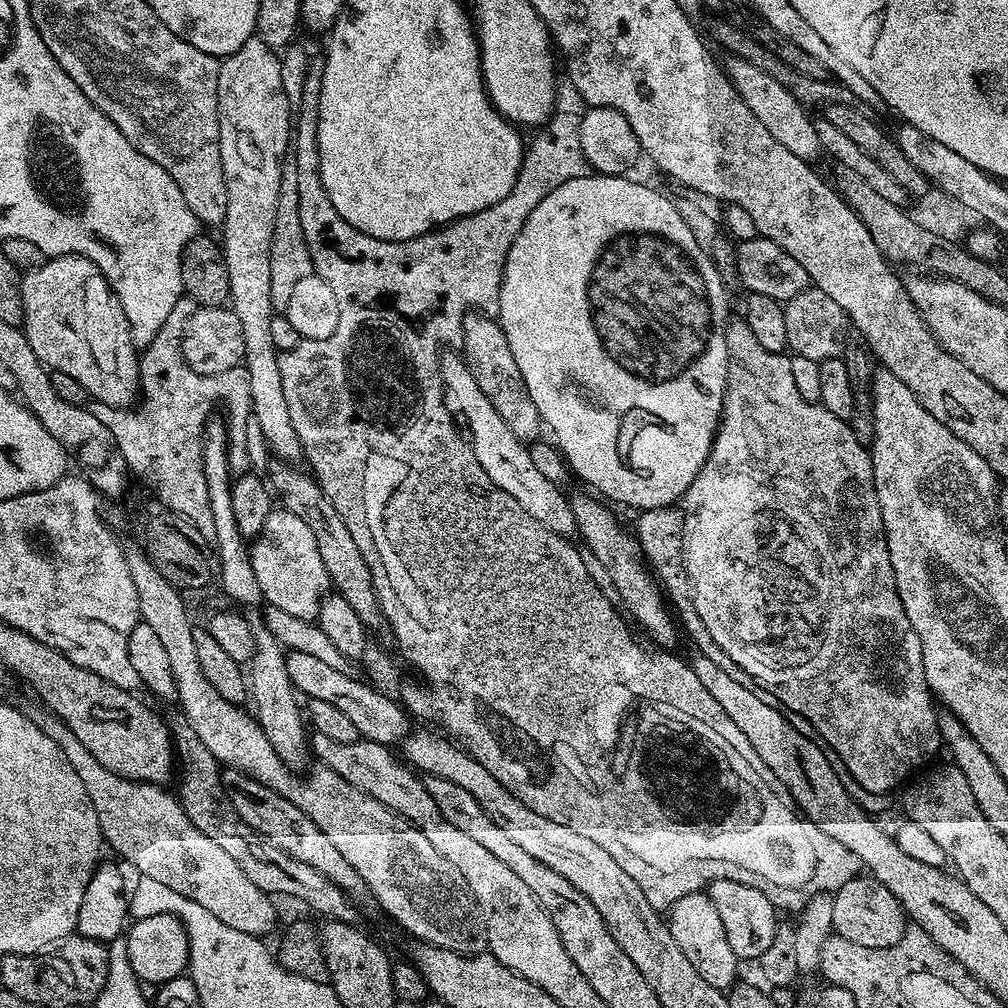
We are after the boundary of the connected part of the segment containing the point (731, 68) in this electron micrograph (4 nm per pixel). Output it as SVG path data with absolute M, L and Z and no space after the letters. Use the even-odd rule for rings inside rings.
M739 58L729 61L729 64L726 64L727 74L746 106L750 106L754 118L758 118L758 122L762 122L762 126L766 126L766 130L770 130L770 134L774 134L774 138L778 138L778 142L786 146L786 150L798 154L798 158L816 162L816 159L822 156L822 149L813 117L810 118L804 113L807 112L805 105L800 104L798 98L794 98L794 94L790 94L786 86L782 86L782 82L770 78L770 74L766 74L758 66Z

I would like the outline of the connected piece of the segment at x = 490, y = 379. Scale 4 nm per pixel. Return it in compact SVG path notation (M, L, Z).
M479 310L467 312L460 324L458 344L465 362L468 363L470 374L474 374L474 382L478 382L482 394L490 398L490 406L498 410L502 422L506 422L506 426L518 439L535 441L539 437L536 435L542 432L538 406L534 406L534 398L530 398L530 390L526 390L526 378L522 378L522 370L518 370L514 354L510 354L510 342L506 342L506 334L499 323Z

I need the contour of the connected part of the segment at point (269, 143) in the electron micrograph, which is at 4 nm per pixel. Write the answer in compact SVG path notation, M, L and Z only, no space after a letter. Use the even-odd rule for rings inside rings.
M259 38L248 40L234 54L220 60L218 70L218 130L220 131L220 153L222 174L226 182L226 218L222 225L224 240L222 251L226 270L230 278L230 309L242 322L245 338L243 371L250 378L252 414L256 415L265 434L265 440L273 453L284 462L299 461L302 456L300 439L290 422L290 406L286 406L286 393L282 390L282 375L278 370L280 353L274 346L270 334L270 322L274 309L270 302L270 246L274 238L274 222L278 214L278 194L282 178L282 161L290 148L290 137L294 132L294 110L288 101L286 90L282 90L282 66L277 49Z

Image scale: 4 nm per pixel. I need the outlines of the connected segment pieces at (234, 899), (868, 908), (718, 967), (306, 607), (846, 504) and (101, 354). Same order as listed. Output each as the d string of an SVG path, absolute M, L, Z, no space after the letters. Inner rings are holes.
M35 706L36 708L27 709L27 716L32 719L34 726L46 734L60 749L66 754L66 762L74 766L74 774L82 778L82 786L86 786L86 794L90 794L90 802L94 802L94 814L98 814L102 840L108 844L121 856L119 859L125 865L129 864L132 868L140 871L139 875L143 878L154 878L154 882L162 882L162 886L170 886L177 894L182 894L182 898L190 898L190 902L198 902L198 906L203 906L214 914L214 918L219 918L221 922L226 922L226 926L231 926L233 930L242 930L242 934L250 934L261 938L267 937L267 932L276 924L276 908L273 897L269 893L258 890L250 878L246 878L246 873L242 871L242 866L230 858L230 854L224 853L211 838L206 838L190 818L182 810L179 799L172 796L159 784L143 784L141 780L127 780L102 766L78 738L63 722L56 717L56 713L49 708Z
M870 874L854 876L841 889L832 896L834 914L832 915L832 928L835 935L841 936L846 942L854 942L858 946L867 948L889 948L898 942L902 942L904 931L910 927L910 921L904 914L904 908Z
M703 892L686 894L686 898L678 898L674 906L667 913L666 923L674 942L678 942L678 950L690 958L690 966L710 982L710 986L721 990L728 990L737 983L736 964L738 958L734 950L730 950L730 941L726 938L726 929L722 926L722 918L714 902Z
M274 508L267 516L264 530L251 543L249 552L261 597L267 605L274 605L303 620L315 621L319 617L320 604L331 587L331 580L319 557L314 534L302 518L288 509Z
M742 318L733 319L729 323L726 330L726 346L728 347L728 389L724 395L724 409L720 412L720 421L716 427L716 437L712 443L710 454L702 466L702 470L698 470L698 478L694 478L694 482L690 482L690 486L684 491L682 497L684 565L686 566L688 580L692 584L692 601L698 610L698 618L702 618L706 630L710 630L710 638L714 638L714 642L718 642L718 646L722 646L722 650L726 650L726 654L730 654L730 658L734 658L734 662L738 667L746 670L746 674L750 674L758 682L771 686L774 690L779 690L780 696L789 704L790 710L794 710L803 720L810 722L810 726L814 726L814 730L818 730L818 734L822 734L822 738L826 738L826 742L832 747L835 759L853 775L859 786L864 787L868 792L891 793L891 788L898 787L919 764L926 763L936 751L941 751L942 741L940 738L940 727L936 721L938 708L934 703L932 693L928 690L926 674L924 673L922 642L918 642L918 634L914 634L914 626L910 626L910 618L906 618L906 610L902 610L902 598L898 598L896 575L894 574L894 566L890 566L890 550L886 542L886 534L884 533L882 510L878 506L878 494L874 490L874 470L872 469L872 458L869 449L864 448L862 442L858 442L858 438L854 438L852 427L848 425L846 420L834 418L834 414L830 414L830 410L826 410L823 404L802 398L802 394L798 394L798 386L794 382L794 370L792 369L791 359L784 352L771 352L766 350L766 346L760 345L758 338L754 338L750 326ZM800 663L808 664L808 676L792 676L792 664Z
M54 256L45 259L42 266L23 273L22 308L24 310L24 337L40 363L52 372L70 374L86 386L95 403L126 408L137 403L140 390L140 357L138 346L132 340L132 331L120 305L120 297L108 285L108 279L98 266L85 256Z

